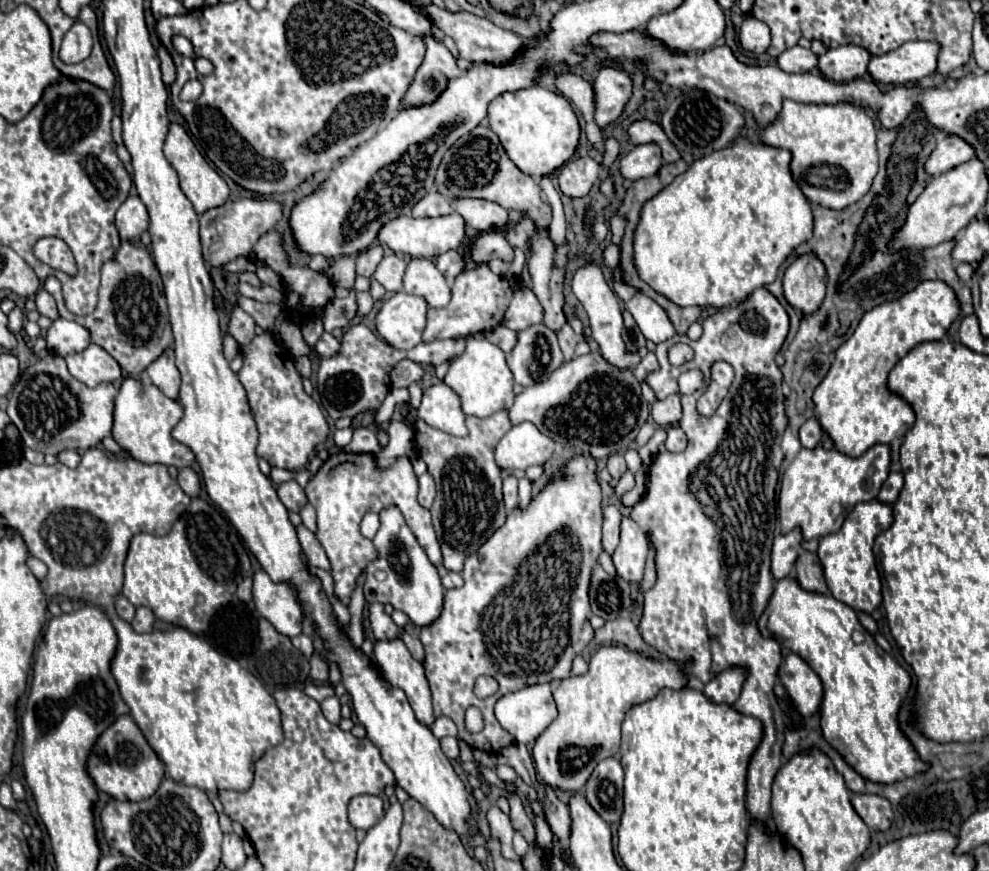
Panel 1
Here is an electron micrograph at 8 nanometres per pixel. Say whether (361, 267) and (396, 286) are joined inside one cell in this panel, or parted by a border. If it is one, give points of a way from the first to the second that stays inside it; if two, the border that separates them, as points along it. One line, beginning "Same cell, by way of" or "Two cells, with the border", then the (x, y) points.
Two cells, with the border (373, 277), (374, 272), (378, 267), (378, 264), (380, 264), (382, 258), (385, 256), (385, 253), (387, 251)

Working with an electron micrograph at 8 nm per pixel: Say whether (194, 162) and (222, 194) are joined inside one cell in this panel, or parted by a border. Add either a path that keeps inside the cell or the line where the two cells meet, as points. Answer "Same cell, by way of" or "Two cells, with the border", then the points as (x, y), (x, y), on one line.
Same cell, by way of (212, 176)

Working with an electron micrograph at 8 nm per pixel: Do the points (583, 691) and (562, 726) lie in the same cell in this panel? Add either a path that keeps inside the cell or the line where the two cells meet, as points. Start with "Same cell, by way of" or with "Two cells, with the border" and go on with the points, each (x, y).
Same cell, by way of (579, 712)

